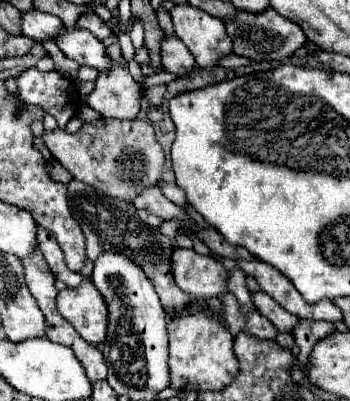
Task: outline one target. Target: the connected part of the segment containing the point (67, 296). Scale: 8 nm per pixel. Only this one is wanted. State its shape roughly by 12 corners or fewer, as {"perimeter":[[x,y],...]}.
{"perimeter":[[91,278],[57,296],[59,314],[89,344],[107,336],[107,302]]}

